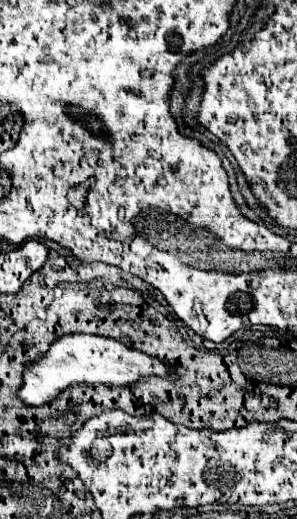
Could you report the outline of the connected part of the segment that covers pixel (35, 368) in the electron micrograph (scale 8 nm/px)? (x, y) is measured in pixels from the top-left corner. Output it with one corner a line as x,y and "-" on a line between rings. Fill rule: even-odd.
69,334
55,340
49,352
41,360
25,368
25,382
17,394
25,404
41,406
45,402
51,402
61,390
69,386
77,386
77,384
127,386
137,382
139,378
153,376
153,374
175,380
175,376
169,374
169,370
171,366
163,364
161,360
137,352
133,348
127,348
121,342
115,342
113,338
91,336
91,334

